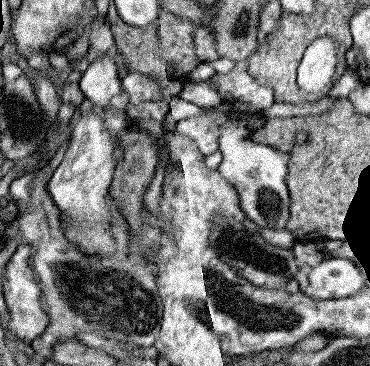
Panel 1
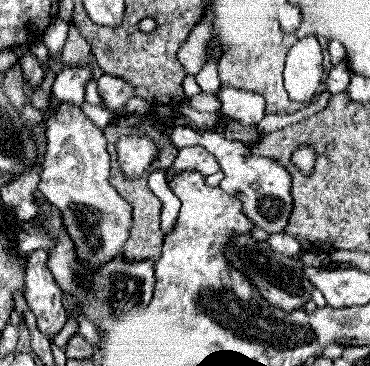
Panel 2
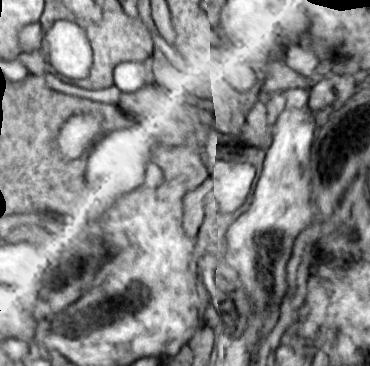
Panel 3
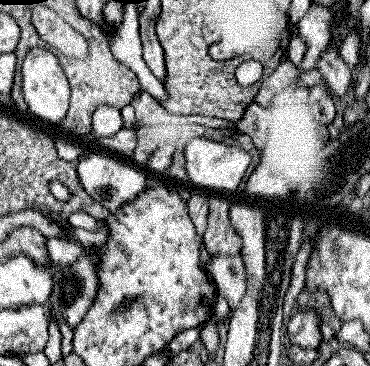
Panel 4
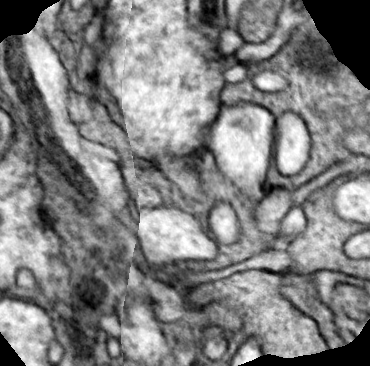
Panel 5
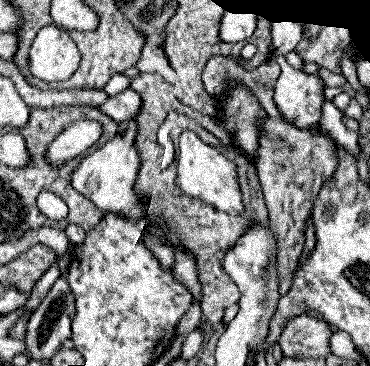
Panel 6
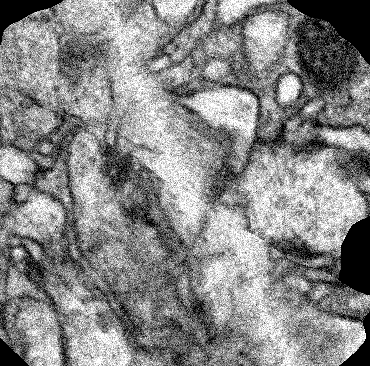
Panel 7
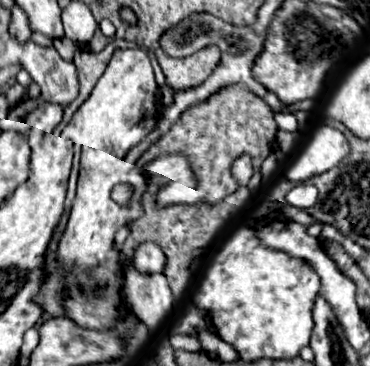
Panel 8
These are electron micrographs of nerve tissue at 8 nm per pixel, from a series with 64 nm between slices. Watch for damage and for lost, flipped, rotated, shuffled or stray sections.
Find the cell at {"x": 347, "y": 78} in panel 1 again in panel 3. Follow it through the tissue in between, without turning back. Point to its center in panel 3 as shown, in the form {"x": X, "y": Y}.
{"x": 31, "y": 62}

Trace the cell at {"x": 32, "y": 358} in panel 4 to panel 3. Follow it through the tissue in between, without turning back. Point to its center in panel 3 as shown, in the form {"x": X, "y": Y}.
{"x": 17, "y": 351}

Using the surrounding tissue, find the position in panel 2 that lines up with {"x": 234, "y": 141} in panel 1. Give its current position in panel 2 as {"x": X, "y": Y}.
{"x": 234, "y": 160}

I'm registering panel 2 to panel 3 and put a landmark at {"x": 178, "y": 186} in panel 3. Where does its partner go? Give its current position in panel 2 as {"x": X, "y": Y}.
{"x": 191, "y": 189}

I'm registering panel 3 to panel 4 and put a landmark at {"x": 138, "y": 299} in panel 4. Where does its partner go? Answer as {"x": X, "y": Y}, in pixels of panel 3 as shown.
{"x": 126, "y": 302}

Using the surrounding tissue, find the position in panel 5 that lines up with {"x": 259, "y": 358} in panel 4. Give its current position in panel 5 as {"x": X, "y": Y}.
{"x": 18, "y": 70}

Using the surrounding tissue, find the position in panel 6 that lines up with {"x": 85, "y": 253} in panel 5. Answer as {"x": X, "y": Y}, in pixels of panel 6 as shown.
{"x": 306, "y": 191}

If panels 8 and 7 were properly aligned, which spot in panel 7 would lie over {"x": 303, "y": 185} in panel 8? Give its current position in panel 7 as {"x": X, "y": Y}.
{"x": 282, "y": 79}

